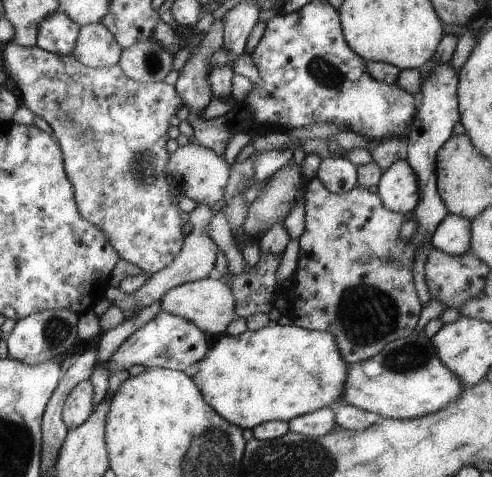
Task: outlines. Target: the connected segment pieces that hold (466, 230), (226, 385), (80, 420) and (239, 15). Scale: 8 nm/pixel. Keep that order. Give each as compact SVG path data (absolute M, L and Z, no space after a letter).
M450 213L435 230L432 244L437 250L451 256L463 256L472 248L472 221L465 216Z
M272 322L256 332L246 330L238 336L221 336L196 366L198 371L192 378L204 394L204 400L232 424L251 430L265 422L290 422L297 416L323 408L333 408L335 404L339 404L341 398L343 399L349 372L349 365L333 332L310 330L296 325L283 326Z
M90 379L77 384L67 394L67 400L63 406L63 422L70 430L80 428L89 420L89 416L93 415L93 410L96 410L93 394L95 394L95 386L91 384Z
M251 1L242 2L233 6L233 8L225 12L223 19L223 36L225 47L230 53L239 56L245 53L247 48L247 38L253 30L253 26L257 24L259 18L259 10L257 4Z

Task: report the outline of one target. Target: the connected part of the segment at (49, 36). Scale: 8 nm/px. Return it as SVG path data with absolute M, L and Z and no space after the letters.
M53 12L39 26L38 47L54 54L72 55L81 28L67 13Z

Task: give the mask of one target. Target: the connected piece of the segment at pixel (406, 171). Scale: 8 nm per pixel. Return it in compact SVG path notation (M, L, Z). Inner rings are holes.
M406 160L395 162L384 172L376 191L385 208L406 216L410 216L421 202L419 176Z

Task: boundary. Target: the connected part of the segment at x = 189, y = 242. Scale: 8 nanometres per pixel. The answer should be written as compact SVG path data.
M198 203L198 205L188 213L188 223L192 231L186 236L184 248L181 250L180 256L177 256L177 259L172 264L169 264L169 267L163 268L160 272L153 274L151 279L147 279L146 284L143 284L143 286L139 288L139 291L133 295L125 294L119 287L110 287L105 294L106 299L119 307L124 314L135 314L147 308L147 306L151 306L155 300L159 300L159 298L165 296L169 290L181 284L215 275L214 269L215 264L217 264L217 256L219 256L220 249L219 246L217 246L217 242L207 234L207 228L209 228L213 216L215 216L215 212L213 212L211 206Z

